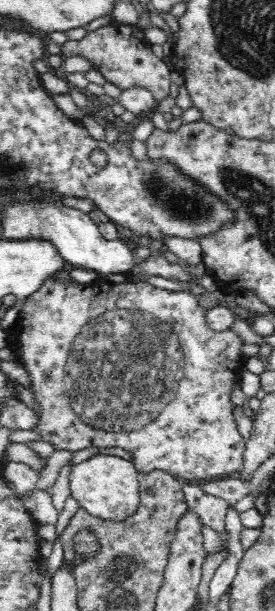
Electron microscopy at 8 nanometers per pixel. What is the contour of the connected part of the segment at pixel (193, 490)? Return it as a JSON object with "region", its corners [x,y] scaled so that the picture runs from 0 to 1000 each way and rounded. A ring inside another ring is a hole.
{"region":[[[662,791],[684,833],[713,841],[735,858],[807,874],[818,867],[818,846],[836,828],[793,812],[749,809],[731,794]]]}

